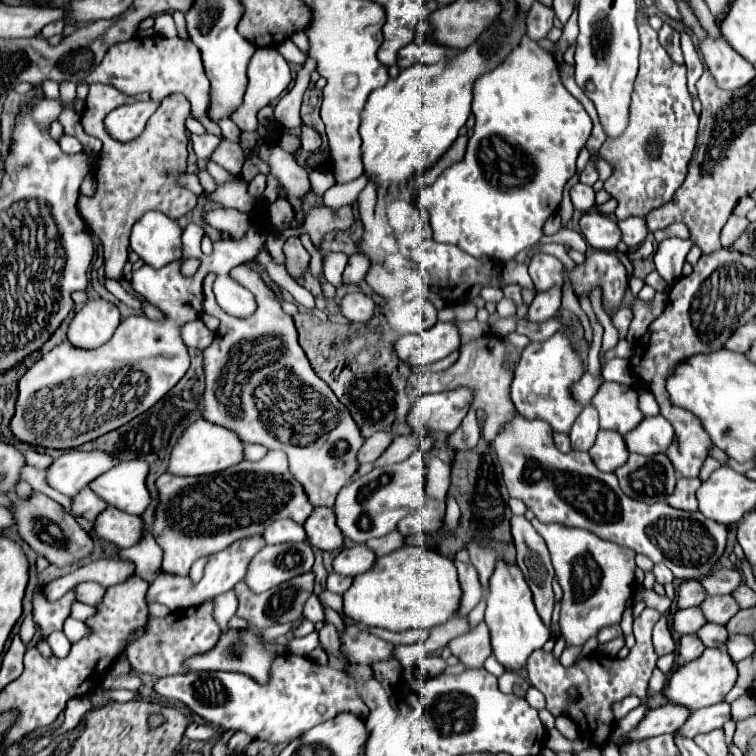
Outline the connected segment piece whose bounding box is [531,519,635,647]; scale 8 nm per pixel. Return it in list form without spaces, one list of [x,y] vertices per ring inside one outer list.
[[[533,519],[531,523],[551,551],[557,581],[563,589],[559,619],[561,637],[567,645],[581,647],[587,639],[595,637],[599,629],[621,621],[625,603],[631,597],[635,585],[635,553],[617,543],[599,539],[587,529],[565,527],[561,523],[547,525],[539,519]]]

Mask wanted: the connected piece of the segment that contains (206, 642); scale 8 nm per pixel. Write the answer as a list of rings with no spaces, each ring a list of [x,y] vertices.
[[[203,603],[203,605],[190,608],[188,613],[185,613],[185,609],[181,609],[181,611],[168,614],[163,619],[151,616],[147,635],[141,637],[139,641],[135,641],[133,645],[129,645],[129,649],[127,649],[127,659],[133,667],[133,671],[149,673],[155,677],[187,673],[183,663],[193,655],[211,651],[213,645],[217,645],[217,641],[219,641],[221,631],[217,629],[217,623],[213,621],[211,611],[213,611],[211,605]]]

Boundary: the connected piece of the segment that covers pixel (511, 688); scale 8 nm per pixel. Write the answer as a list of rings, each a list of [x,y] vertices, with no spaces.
[[[505,671],[501,677],[499,677],[499,689],[503,693],[513,693],[517,697],[525,697],[527,689],[529,689],[529,681],[525,677],[521,677],[519,673],[515,671]]]

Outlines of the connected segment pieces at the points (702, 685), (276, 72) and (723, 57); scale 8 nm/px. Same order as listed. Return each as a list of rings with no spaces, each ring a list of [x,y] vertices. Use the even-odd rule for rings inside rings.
[[[719,647],[705,649],[701,657],[685,663],[683,667],[677,667],[671,673],[667,689],[663,691],[663,697],[673,705],[681,705],[681,707],[695,711],[701,707],[721,703],[725,699],[725,695],[733,689],[735,679],[737,679],[737,669],[735,669],[733,661],[729,659],[729,655],[725,653],[725,649],[719,649]]]
[[[261,47],[253,53],[247,69],[247,91],[241,107],[233,113],[233,121],[241,131],[257,129],[257,111],[275,101],[289,85],[289,63],[277,49]]]
[[[707,37],[701,43],[701,55],[707,63],[707,69],[717,81],[717,87],[723,91],[741,89],[755,77],[755,69],[749,61],[745,61],[739,53],[733,53],[725,39],[711,39]]]

